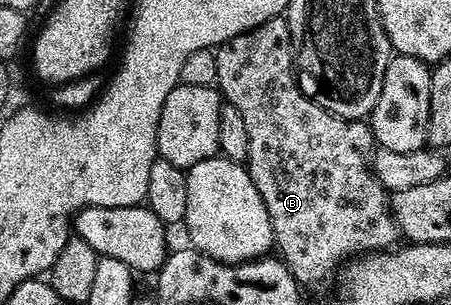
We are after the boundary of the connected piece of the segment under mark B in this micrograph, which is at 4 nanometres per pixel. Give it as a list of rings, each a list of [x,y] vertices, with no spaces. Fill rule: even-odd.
[[[274,16],[261,26],[253,26],[253,30],[245,30],[237,34],[237,38],[229,38],[224,44],[220,44],[214,49],[217,58],[217,85],[222,99],[231,104],[241,114],[241,119],[245,122],[245,131],[249,133],[249,150],[245,167],[249,178],[253,178],[253,186],[257,186],[257,194],[265,202],[265,210],[269,210],[269,222],[273,222],[273,234],[275,235],[275,248],[287,269],[293,274],[293,278],[304,289],[311,288],[314,284],[323,284],[327,279],[334,277],[340,271],[342,265],[348,260],[362,256],[368,252],[382,252],[391,250],[400,243],[401,233],[394,216],[391,215],[391,201],[389,193],[383,187],[381,181],[375,176],[372,165],[369,161],[373,156],[373,145],[375,135],[371,132],[370,123],[363,120],[346,120],[343,116],[333,114],[317,102],[310,100],[299,88],[299,82],[295,74],[295,53],[291,47],[291,31],[283,16]]]

